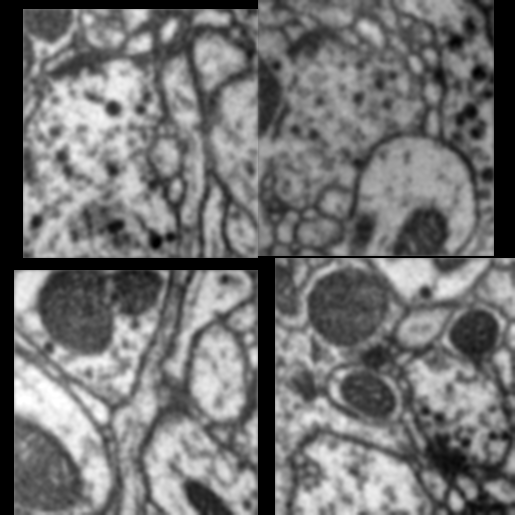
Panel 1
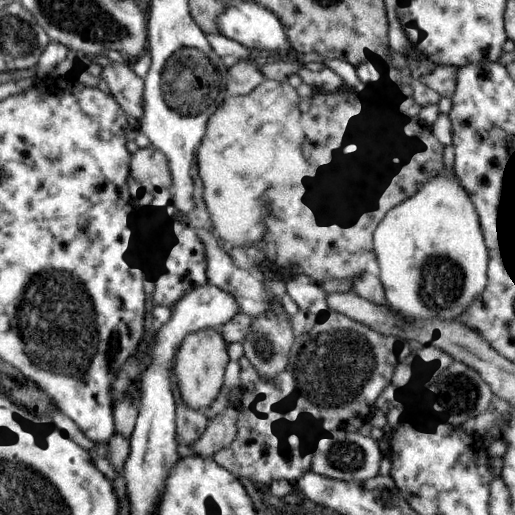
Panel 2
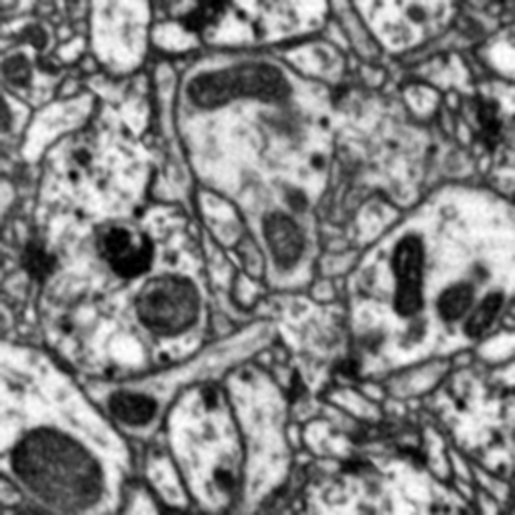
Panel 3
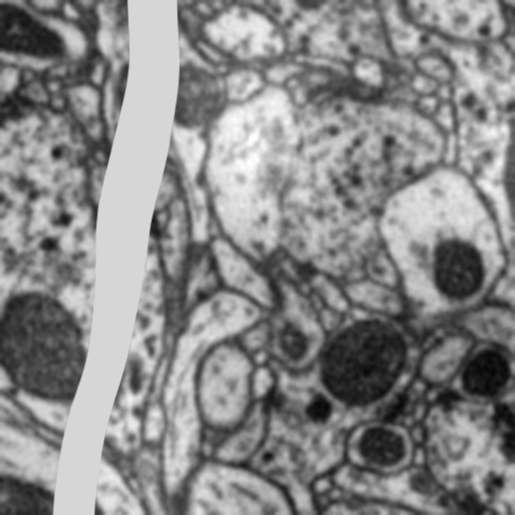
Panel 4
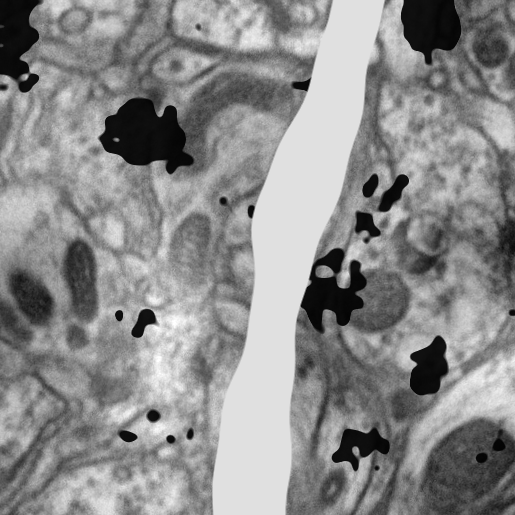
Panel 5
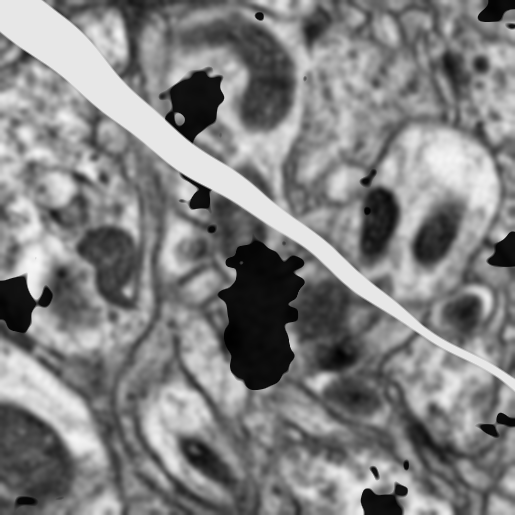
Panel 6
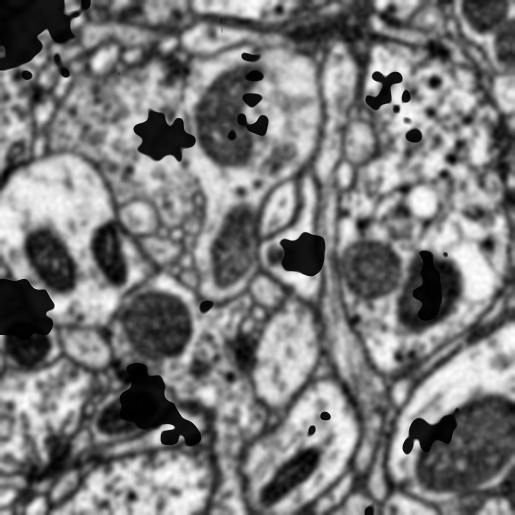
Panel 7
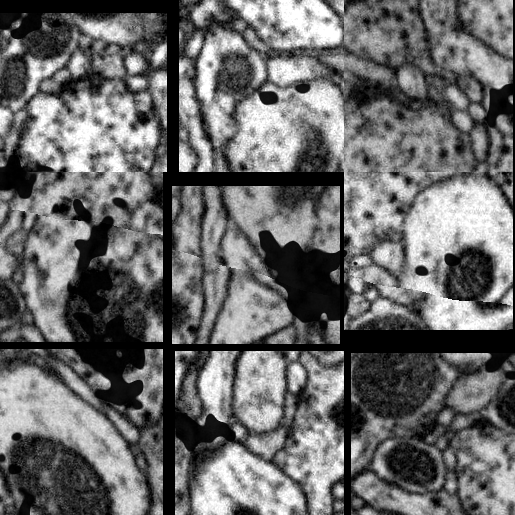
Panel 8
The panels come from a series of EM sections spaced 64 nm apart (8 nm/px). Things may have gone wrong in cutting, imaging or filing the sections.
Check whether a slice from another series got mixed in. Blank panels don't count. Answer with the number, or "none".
none

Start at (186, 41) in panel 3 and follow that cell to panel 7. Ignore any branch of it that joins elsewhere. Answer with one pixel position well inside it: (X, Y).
(413, 37)

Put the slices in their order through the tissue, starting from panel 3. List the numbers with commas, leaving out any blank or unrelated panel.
3, 5, 6, 7, 1, 8, 4, 2

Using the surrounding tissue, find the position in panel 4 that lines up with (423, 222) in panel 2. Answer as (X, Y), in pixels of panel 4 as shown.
(426, 206)

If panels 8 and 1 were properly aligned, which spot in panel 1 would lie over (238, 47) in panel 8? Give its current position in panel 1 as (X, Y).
(229, 39)

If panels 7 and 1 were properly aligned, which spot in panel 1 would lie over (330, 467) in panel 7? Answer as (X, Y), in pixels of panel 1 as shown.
(163, 490)

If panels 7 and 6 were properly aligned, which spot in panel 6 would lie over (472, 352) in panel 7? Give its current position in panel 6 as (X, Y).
(25, 362)

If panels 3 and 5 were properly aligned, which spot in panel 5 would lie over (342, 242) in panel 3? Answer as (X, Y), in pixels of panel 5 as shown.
(138, 246)

